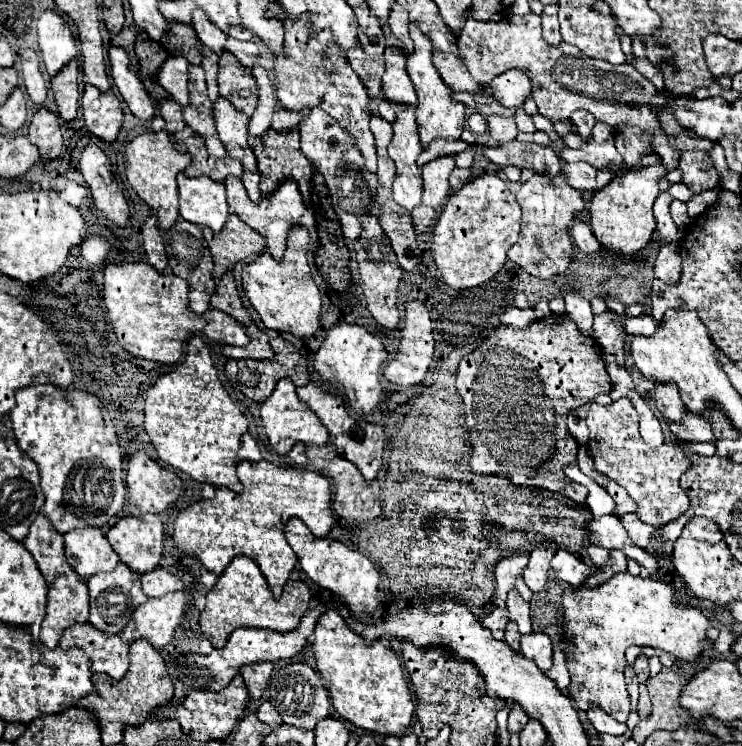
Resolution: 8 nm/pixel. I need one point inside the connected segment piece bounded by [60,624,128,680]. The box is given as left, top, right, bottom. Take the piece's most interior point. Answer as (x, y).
(109, 654)

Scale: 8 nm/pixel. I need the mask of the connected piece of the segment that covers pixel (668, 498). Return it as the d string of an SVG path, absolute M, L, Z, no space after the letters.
M620 398L610 406L590 404L586 424L590 428L588 450L592 452L596 470L628 490L638 504L642 522L660 528L688 510L690 500L678 480L692 464L691 453L667 441L661 447L648 448L638 434L636 410L628 398Z

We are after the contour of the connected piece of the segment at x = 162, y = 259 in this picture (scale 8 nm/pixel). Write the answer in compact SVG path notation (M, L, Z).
M150 216L144 224L144 250L148 256L148 264L154 266L158 272L164 272L168 266L168 258L164 252L164 244L162 244L156 216Z

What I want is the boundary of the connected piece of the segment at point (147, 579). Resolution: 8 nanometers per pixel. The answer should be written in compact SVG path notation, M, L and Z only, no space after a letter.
M156 568L148 574L142 574L142 590L148 598L156 598L156 596L164 596L168 592L184 590L184 584L178 576L168 574L162 568Z

